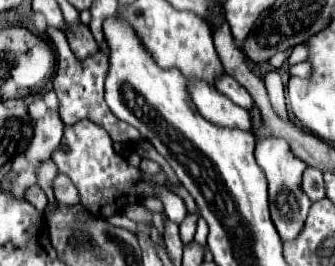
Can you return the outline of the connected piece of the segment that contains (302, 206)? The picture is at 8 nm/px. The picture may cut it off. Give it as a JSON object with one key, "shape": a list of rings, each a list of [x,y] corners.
{"shape":[[[262,138],[256,144],[256,164],[262,168],[266,180],[268,180],[268,192],[270,192],[270,214],[272,222],[282,238],[282,242],[294,242],[300,232],[304,230],[308,210],[312,206],[310,198],[302,192],[302,172],[306,170],[306,164],[292,156],[286,140],[280,138]]]}

